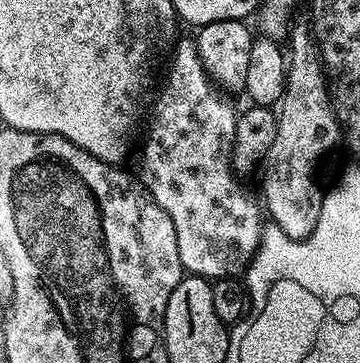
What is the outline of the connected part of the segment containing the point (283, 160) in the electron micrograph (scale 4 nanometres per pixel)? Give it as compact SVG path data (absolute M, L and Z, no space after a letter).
M296 29L294 31L294 33L292 33L290 35L289 38L289 43L291 42L291 50L290 50L290 46L289 46L289 57L287 58L287 86L285 89L283 89L283 100L282 102L278 103L277 106L277 117L279 119L279 123L277 124L277 136L273 136L273 144L269 144L269 152L265 155L263 155L262 159L261 159L261 174L262 174L262 170L263 170L263 202L262 205L265 207L266 210L266 206L267 205L267 210L269 213L271 213L271 218L270 221L274 224L274 226L276 226L277 228L281 228L281 232L285 232L285 236L289 236L290 238L296 239L296 240L302 240L304 238L307 238L309 235L311 235L311 233L313 232L313 228L317 228L317 220L319 219L319 217L321 216L321 204L323 203L323 195L324 195L324 191L322 189L319 190L319 186L317 183L315 183L315 178L314 178L314 174L315 174L315 169L318 168L319 166L319 161L322 160L323 157L326 156L327 153L330 152L331 149L334 148L335 145L338 144L340 145L341 142L341 123L335 113L335 108L334 106L332 106L331 104L331 93L329 93L329 91L327 91L327 75L323 73L323 64L322 62L319 61L319 51L313 41L312 35L310 33L308 33L308 31L306 29L303 30L299 30Z

